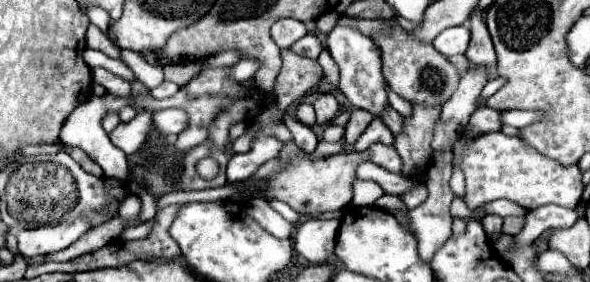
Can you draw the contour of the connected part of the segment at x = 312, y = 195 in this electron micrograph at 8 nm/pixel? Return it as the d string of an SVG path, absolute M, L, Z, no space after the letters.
M287 142L285 148L281 150L281 160L287 160L289 166L277 174L273 174L267 184L265 184L265 194L267 200L283 200L287 202L293 210L297 210L299 214L325 214L325 212L337 212L343 206L347 206L351 202L349 196L349 188L355 182L355 170L361 162L373 162L389 172L401 174L401 158L397 154L397 150L393 146L385 146L385 144L373 144L369 150L365 152L343 152L343 154L335 154L335 156L327 156L323 160L307 160L303 152L297 150L295 142Z

